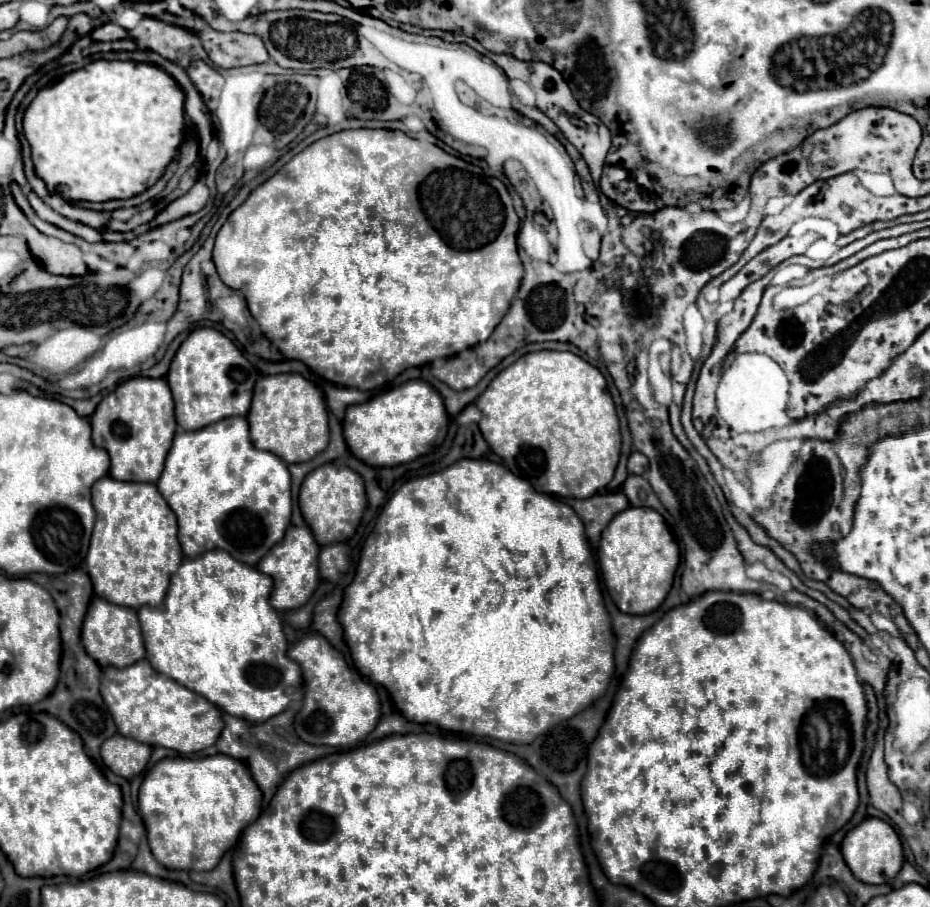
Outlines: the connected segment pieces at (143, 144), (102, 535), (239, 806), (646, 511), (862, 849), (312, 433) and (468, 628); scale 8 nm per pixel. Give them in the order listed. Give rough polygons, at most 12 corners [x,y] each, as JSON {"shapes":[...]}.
{"shapes":[[[92,61],[24,115],[66,201],[152,187],[184,133],[164,69]],[[156,483],[92,485],[94,593],[160,605],[184,555]],[[228,755],[158,761],[138,809],[154,857],[210,871],[260,815]],[[628,507],[598,563],[622,613],[672,589],[680,549],[662,515]],[[864,819],[844,837],[854,877],[880,885],[904,863],[898,833]],[[300,373],[260,377],[254,447],[286,463],[328,445],[324,393]],[[406,481],[340,609],[408,721],[532,743],[606,693],[584,523]]]}

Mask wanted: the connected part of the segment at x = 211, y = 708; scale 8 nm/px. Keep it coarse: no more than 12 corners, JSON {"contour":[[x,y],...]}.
{"contour":[[146,659],[106,667],[118,733],[182,755],[214,745],[216,705]]}

